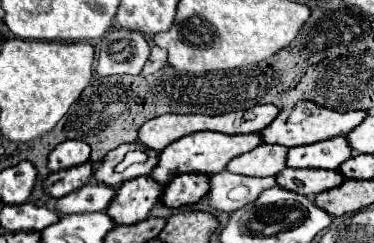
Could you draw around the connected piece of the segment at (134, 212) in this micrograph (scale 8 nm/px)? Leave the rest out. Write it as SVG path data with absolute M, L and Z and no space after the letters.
M151 175L131 179L117 189L111 207L107 207L107 215L117 225L131 225L143 221L149 217L149 211L161 201L163 187L165 185L155 183Z

